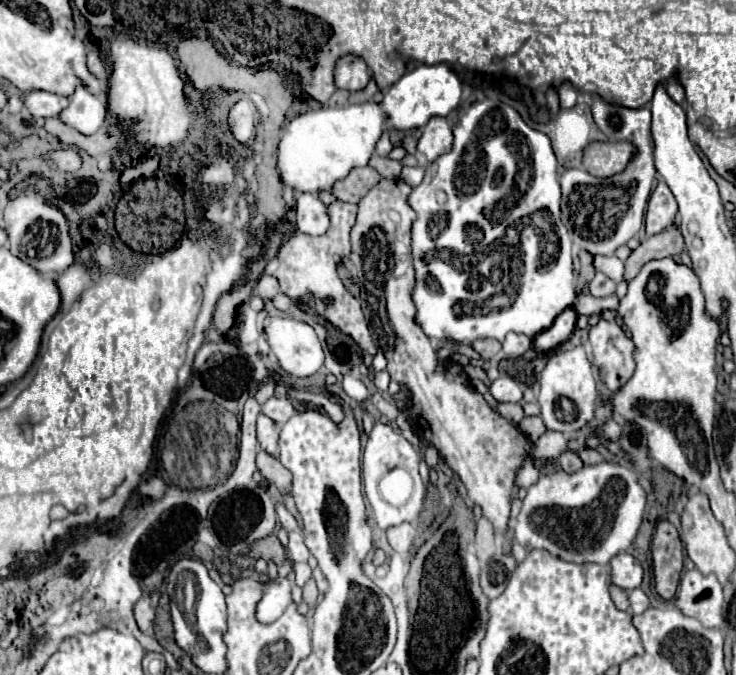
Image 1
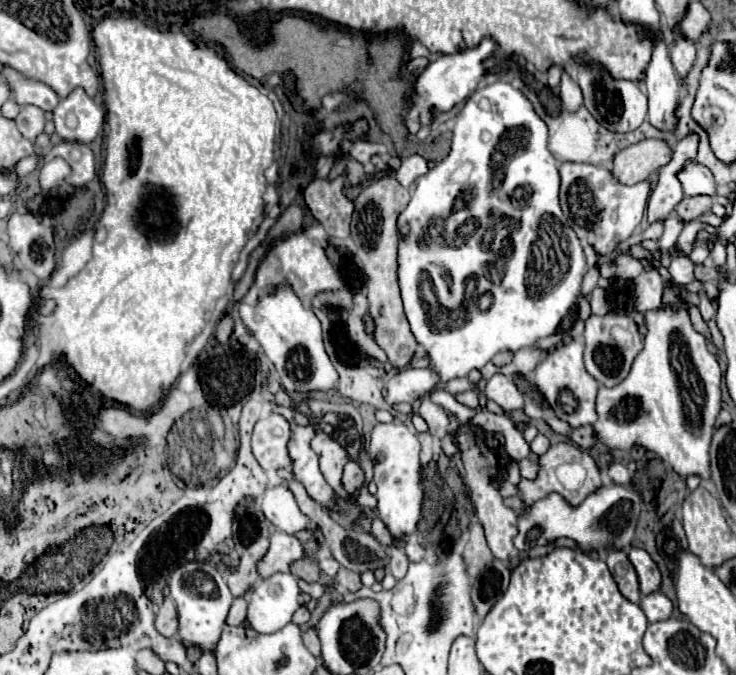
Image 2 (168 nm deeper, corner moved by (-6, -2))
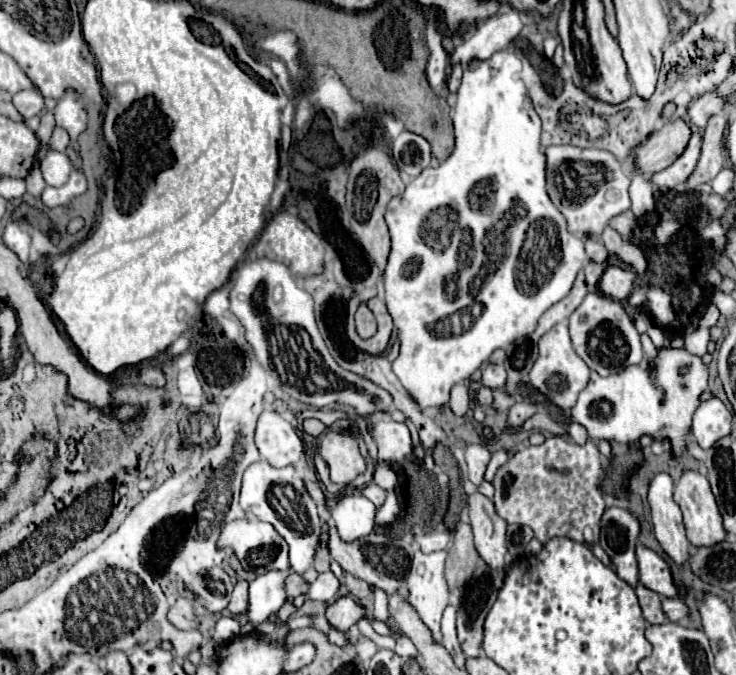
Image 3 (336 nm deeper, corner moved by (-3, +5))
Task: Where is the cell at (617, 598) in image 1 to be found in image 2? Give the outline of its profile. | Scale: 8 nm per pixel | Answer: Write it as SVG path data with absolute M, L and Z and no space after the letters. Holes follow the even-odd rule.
M621 550L619 552L607 552L607 566L609 566L623 598L637 604L641 600L641 592L639 592L637 574L631 568L631 562L627 560L627 554L621 552Z

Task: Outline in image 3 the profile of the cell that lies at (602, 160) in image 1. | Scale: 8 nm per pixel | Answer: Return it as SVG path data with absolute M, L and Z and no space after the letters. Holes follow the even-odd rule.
M674 119L674 123L662 125L636 149L636 167L646 175L670 167L684 153L690 135L692 129L684 119Z

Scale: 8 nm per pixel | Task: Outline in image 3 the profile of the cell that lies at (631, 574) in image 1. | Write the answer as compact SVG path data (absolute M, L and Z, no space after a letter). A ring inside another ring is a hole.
M644 545L636 547L636 557L640 565L640 583L662 597L682 597L682 591L676 587L668 563L654 553L652 549L646 549Z

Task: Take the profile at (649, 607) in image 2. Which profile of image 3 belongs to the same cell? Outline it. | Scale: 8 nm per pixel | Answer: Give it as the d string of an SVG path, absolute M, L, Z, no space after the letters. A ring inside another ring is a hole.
M664 599L662 605L664 605L664 613L674 623L678 623L678 621L682 621L682 619L686 619L690 615L688 605L682 599Z

